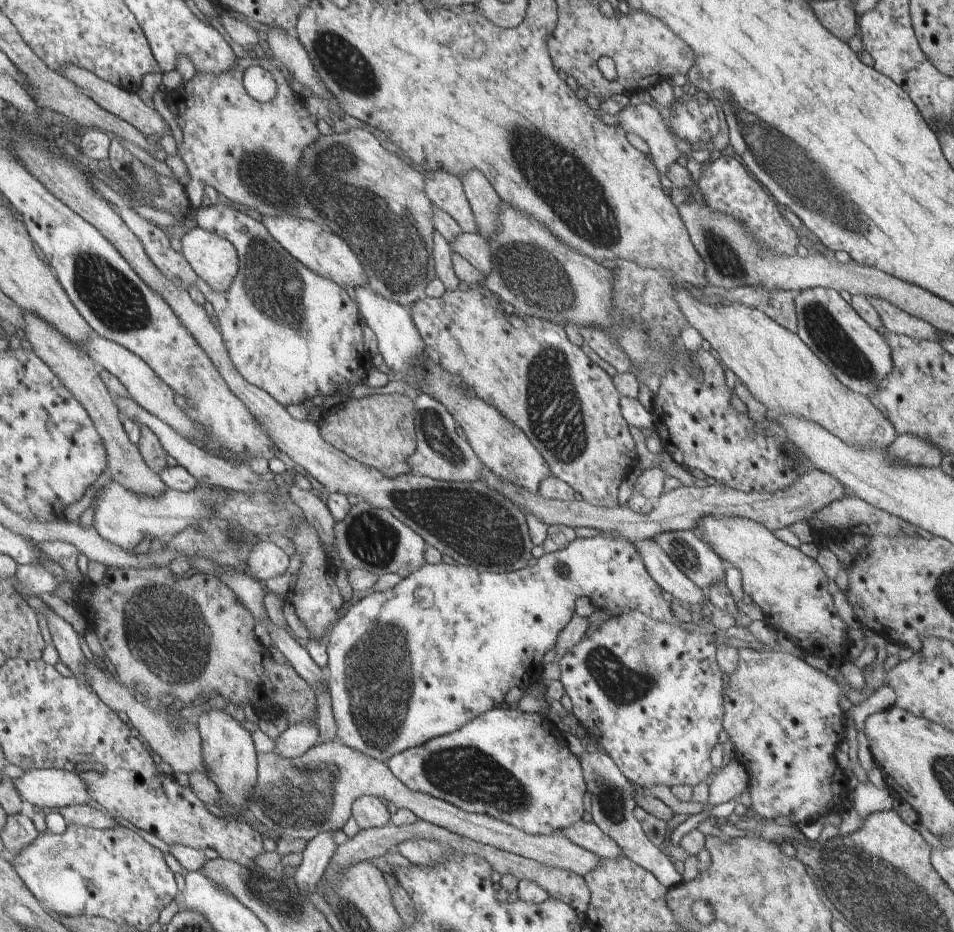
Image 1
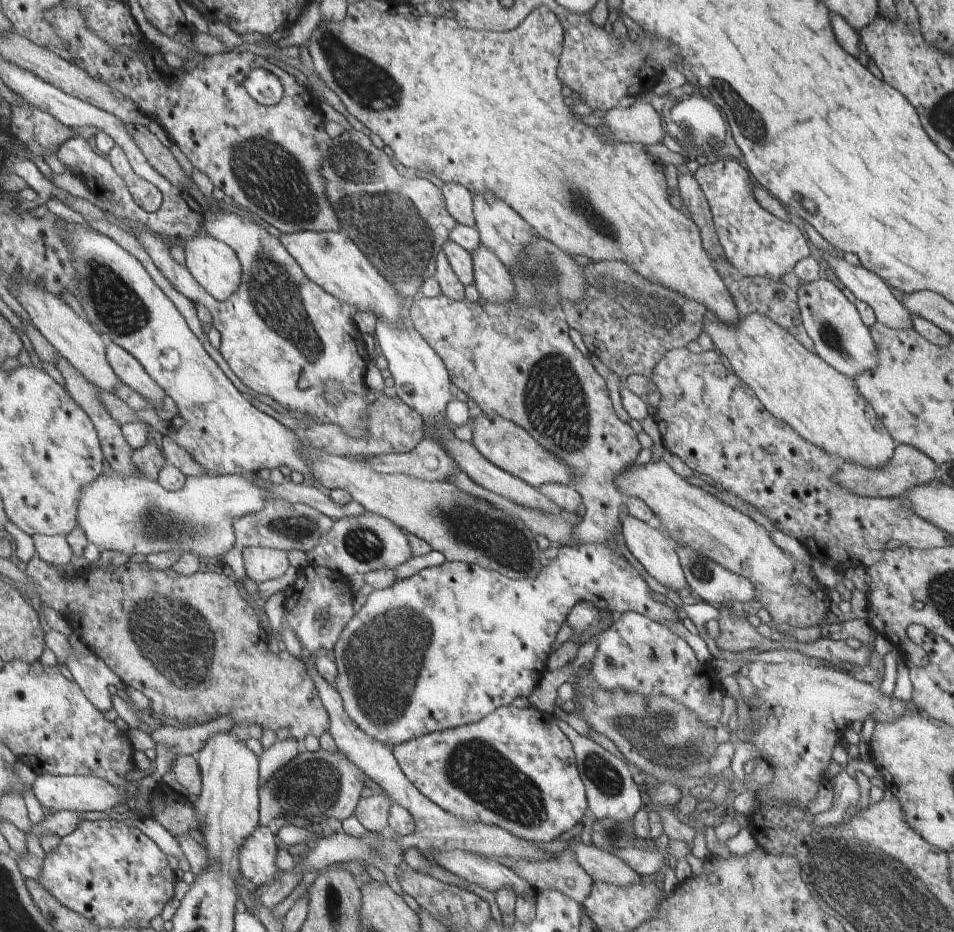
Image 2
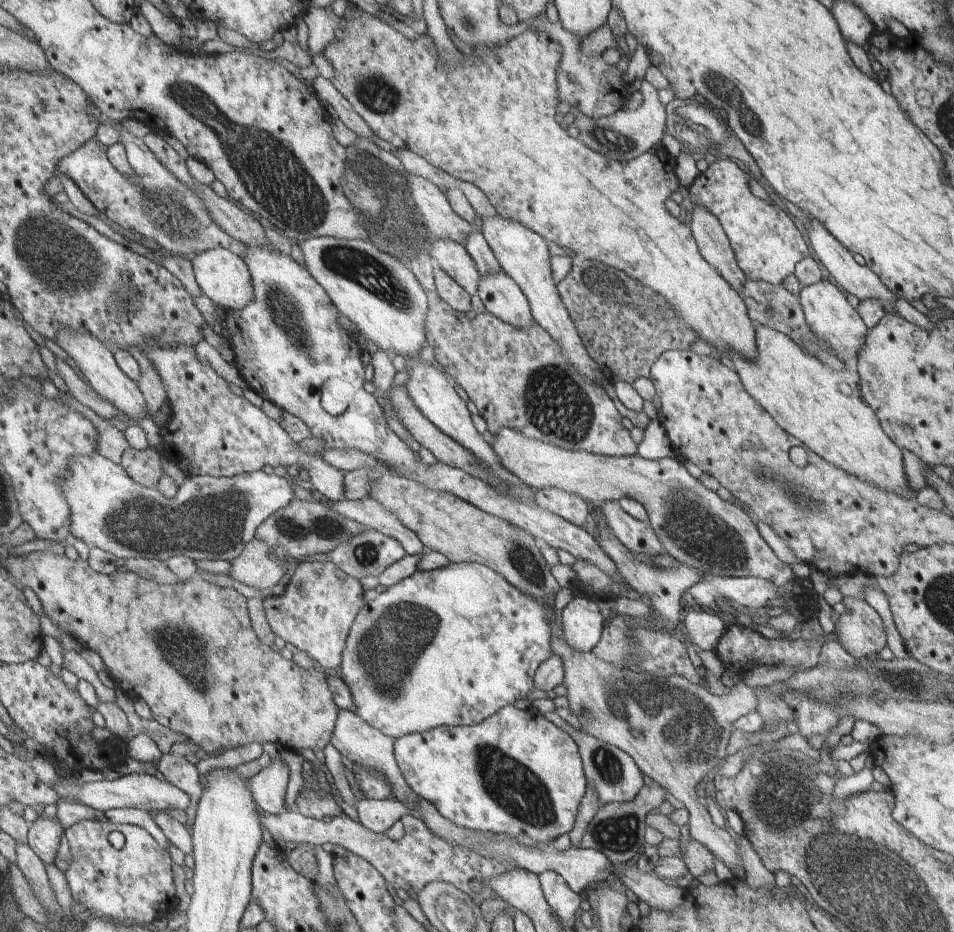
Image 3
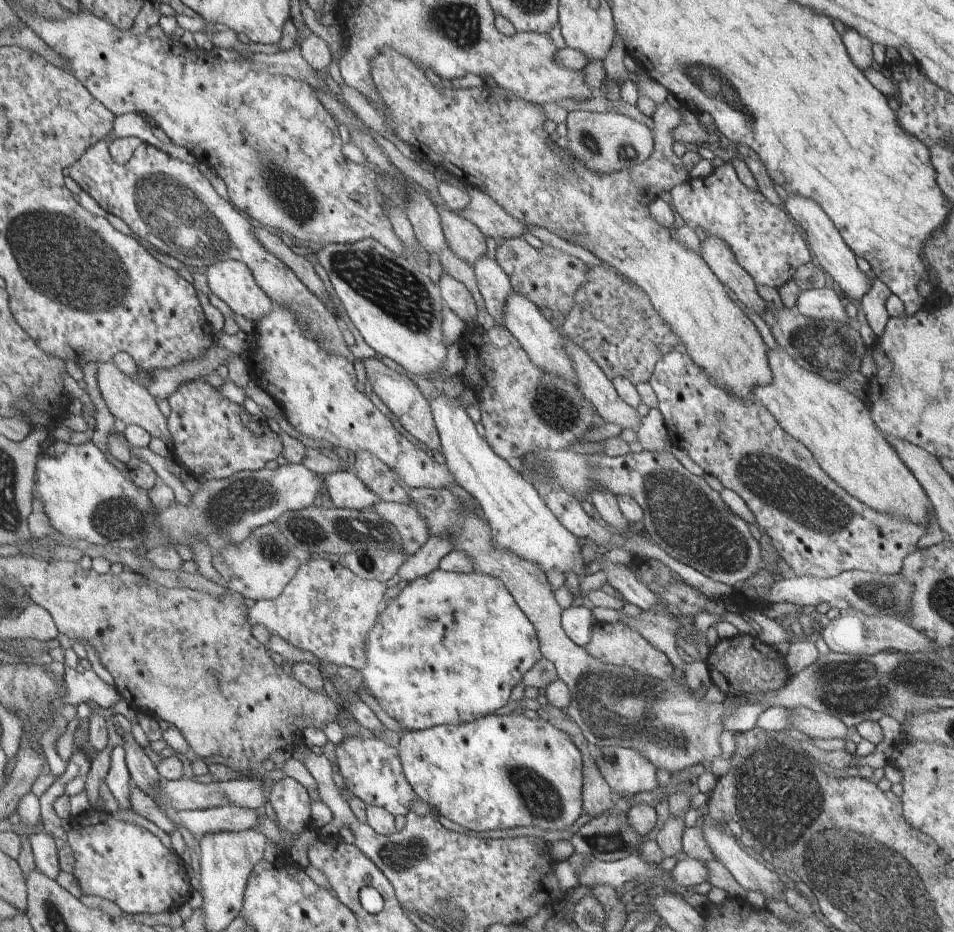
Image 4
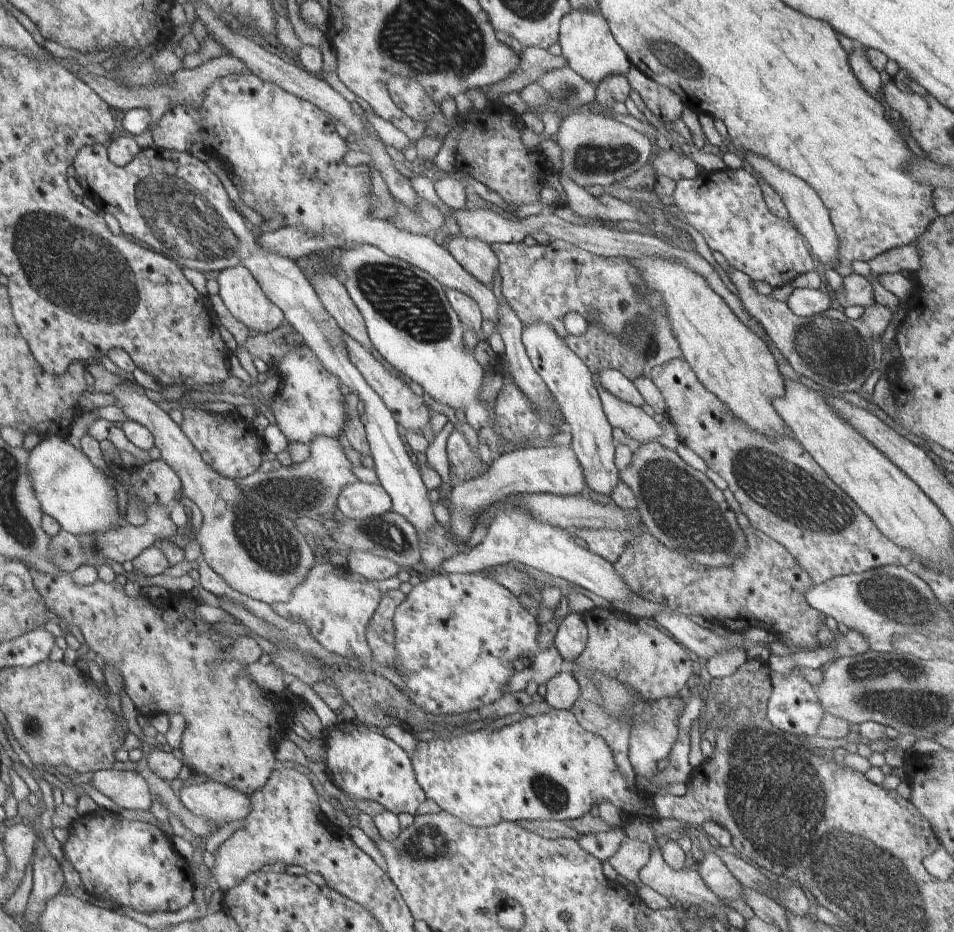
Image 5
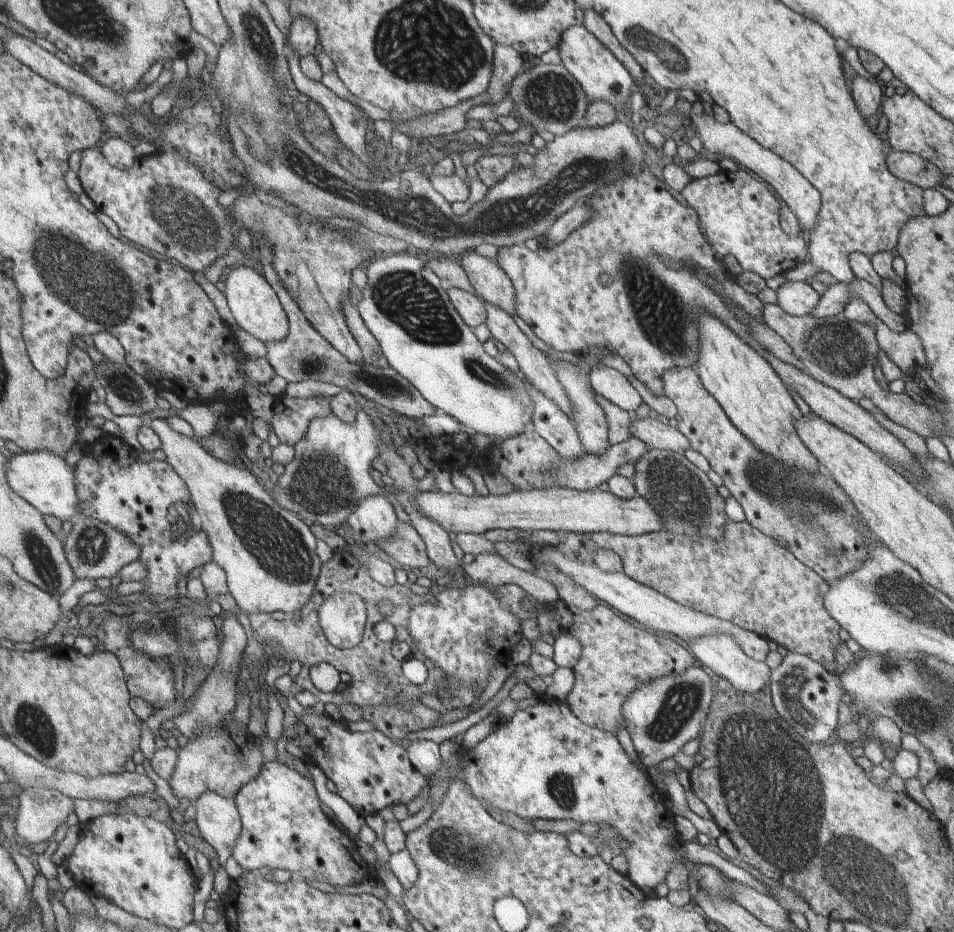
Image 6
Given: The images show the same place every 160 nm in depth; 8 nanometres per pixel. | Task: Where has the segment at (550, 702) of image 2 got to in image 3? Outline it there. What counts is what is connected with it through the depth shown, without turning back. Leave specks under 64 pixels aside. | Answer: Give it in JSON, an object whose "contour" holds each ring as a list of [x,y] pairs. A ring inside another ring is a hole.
{"contour":[[[574,598],[562,610],[566,643],[580,652],[591,652],[601,638],[605,620],[598,605],[588,598]]]}

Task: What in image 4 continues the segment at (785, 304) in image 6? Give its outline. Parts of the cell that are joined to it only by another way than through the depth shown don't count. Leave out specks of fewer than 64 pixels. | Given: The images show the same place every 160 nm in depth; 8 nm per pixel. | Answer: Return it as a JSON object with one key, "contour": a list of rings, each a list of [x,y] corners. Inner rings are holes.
{"contour":[[[825,286],[821,289],[801,291],[796,304],[796,312],[808,318],[818,319],[829,325],[834,321],[856,325],[855,321],[847,316],[844,308],[840,296],[832,288]]]}

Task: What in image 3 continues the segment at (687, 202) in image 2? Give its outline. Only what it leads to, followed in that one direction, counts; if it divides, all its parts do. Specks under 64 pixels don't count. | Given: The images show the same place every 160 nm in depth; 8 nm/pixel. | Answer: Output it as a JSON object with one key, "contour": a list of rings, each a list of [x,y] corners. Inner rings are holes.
{"contour":[[[694,205],[692,224],[689,225],[704,260],[707,260],[708,264],[711,264],[712,268],[715,268],[716,272],[740,294],[748,278],[738,266],[733,248],[720,221],[704,207]]]}

